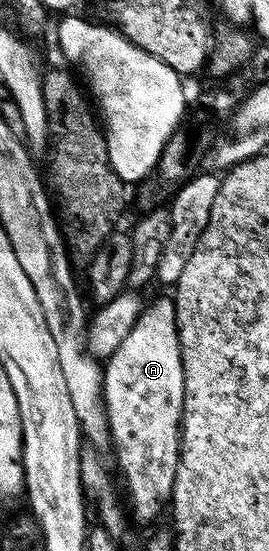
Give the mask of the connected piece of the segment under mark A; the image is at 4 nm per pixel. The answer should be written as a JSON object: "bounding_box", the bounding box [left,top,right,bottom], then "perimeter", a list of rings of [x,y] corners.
{"bounding_box":[102,298,184,503],"perimeter":[[[171,298],[156,299],[152,304],[145,306],[141,310],[140,315],[134,321],[133,328],[130,329],[122,343],[118,345],[113,355],[108,357],[102,367],[104,376],[104,409],[108,418],[108,434],[110,436],[111,446],[116,446],[116,463],[120,466],[119,478],[130,479],[130,481],[138,481],[138,495],[146,495],[146,503],[148,497],[156,497],[156,495],[164,495],[168,500],[172,497],[172,486],[174,485],[174,477],[178,469],[178,461],[180,460],[180,419],[184,416],[184,370],[182,369],[182,349],[180,348],[180,334],[176,328],[176,305]]]}

